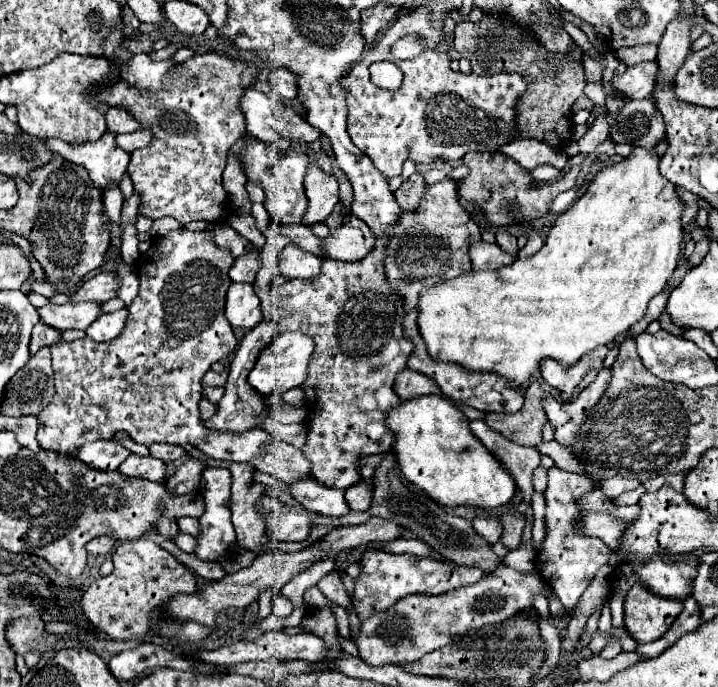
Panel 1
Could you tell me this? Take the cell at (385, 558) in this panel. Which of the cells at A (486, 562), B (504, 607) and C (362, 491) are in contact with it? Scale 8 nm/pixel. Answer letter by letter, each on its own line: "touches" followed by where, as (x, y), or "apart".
A: touches (463, 566)
B: touches (422, 594)
C: apart

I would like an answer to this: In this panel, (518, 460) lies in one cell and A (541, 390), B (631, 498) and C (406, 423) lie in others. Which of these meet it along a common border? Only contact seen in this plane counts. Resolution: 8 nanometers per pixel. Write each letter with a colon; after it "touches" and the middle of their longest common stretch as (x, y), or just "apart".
A: touches (506, 437)
B: apart
C: touches (483, 444)

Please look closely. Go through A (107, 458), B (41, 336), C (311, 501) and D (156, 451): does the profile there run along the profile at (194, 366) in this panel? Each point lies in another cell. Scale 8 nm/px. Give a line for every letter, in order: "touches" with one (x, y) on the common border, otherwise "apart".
A: touches (93, 441)
B: touches (56, 343)
C: touches (300, 480)
D: touches (165, 443)

